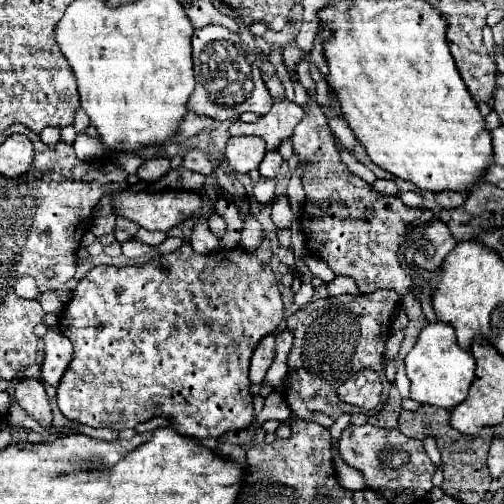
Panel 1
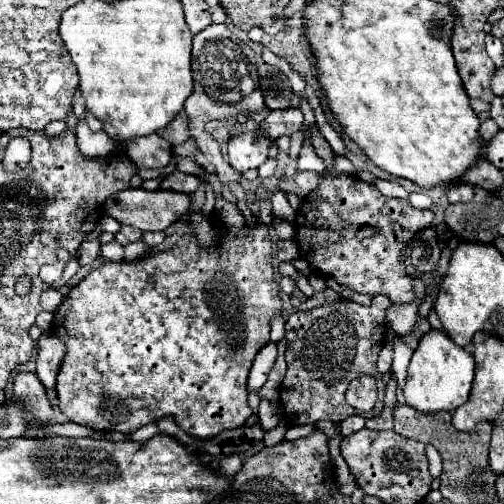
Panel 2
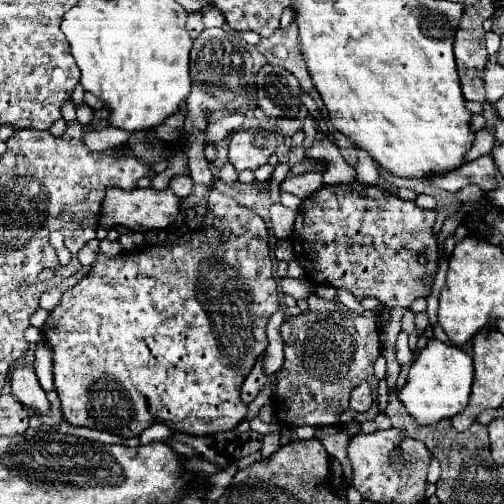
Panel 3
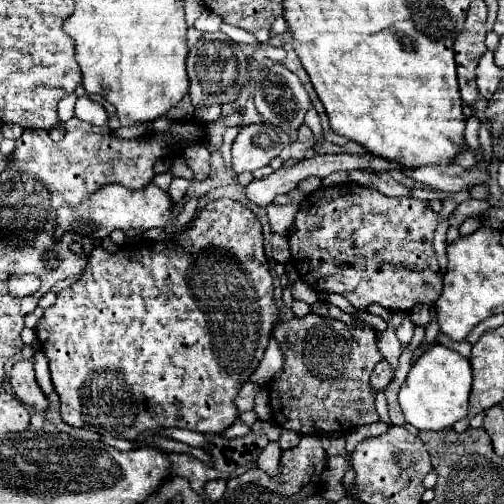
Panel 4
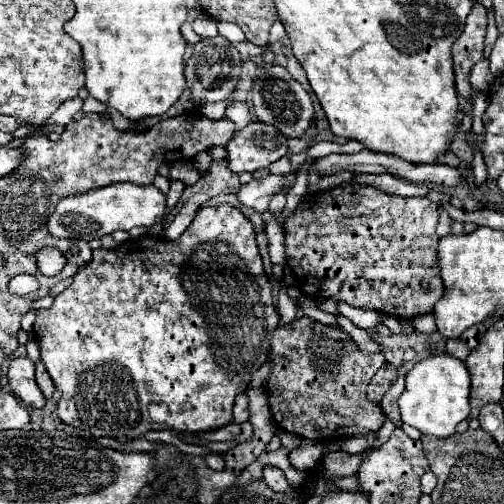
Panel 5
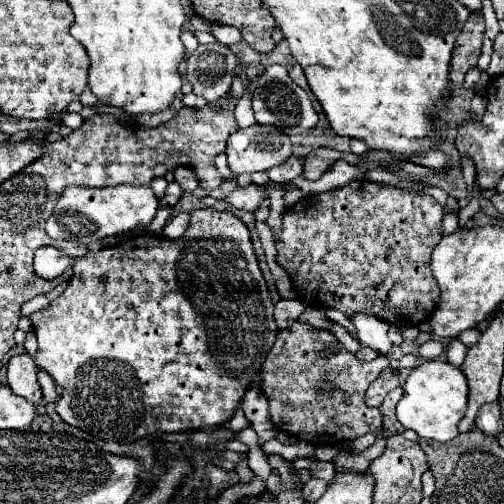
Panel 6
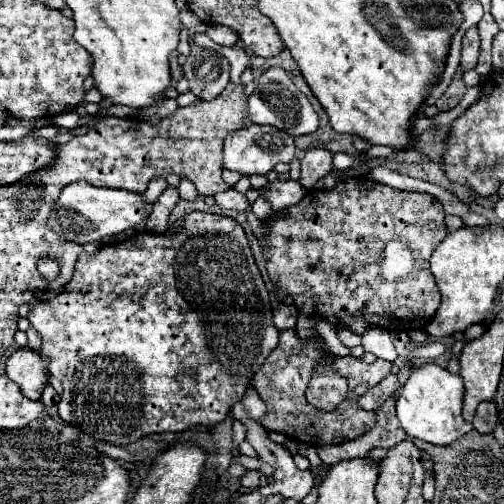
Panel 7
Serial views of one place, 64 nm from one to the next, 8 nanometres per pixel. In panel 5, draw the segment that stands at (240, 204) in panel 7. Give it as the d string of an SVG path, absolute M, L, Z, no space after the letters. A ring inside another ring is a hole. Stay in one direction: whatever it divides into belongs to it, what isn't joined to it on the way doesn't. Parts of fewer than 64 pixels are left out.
M268 174L266 178L260 178L260 180L250 180L248 184L240 186L240 190L236 192L236 198L248 206L248 208L254 208L258 212L264 212L268 208L268 202L270 198L286 184L286 182L294 182L296 180L296 174L288 174L288 176L274 176L274 174Z

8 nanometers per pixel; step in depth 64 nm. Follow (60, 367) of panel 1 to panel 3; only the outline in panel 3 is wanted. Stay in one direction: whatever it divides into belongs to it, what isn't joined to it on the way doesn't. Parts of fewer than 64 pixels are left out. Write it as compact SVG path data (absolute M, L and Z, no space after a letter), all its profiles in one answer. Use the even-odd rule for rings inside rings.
M40 342L36 346L36 362L34 362L34 370L38 376L40 386L50 392L54 390L54 376L52 376L52 348L48 348L48 344Z

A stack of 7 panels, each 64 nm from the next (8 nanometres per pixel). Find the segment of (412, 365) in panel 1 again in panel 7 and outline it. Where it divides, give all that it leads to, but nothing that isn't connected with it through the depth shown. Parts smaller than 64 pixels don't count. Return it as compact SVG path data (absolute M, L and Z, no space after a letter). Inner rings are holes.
M426 364L422 368L416 368L402 386L400 396L396 400L396 416L404 432L410 438L418 438L434 446L450 446L460 436L468 434L472 430L472 424L464 422L462 418L462 386L464 382L458 374L450 374L438 364Z

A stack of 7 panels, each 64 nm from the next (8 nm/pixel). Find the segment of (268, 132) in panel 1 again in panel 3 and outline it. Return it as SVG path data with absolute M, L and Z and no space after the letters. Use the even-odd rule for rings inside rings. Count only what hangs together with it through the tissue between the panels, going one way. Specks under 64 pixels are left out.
M276 120L276 124L278 124L278 134L294 136L302 126L302 120Z

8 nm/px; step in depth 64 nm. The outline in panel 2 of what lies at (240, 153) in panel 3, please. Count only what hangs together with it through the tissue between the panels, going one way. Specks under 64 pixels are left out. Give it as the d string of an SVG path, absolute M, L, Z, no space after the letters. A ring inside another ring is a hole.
M240 132L228 142L228 162L236 172L258 168L268 158L270 138L262 132Z

